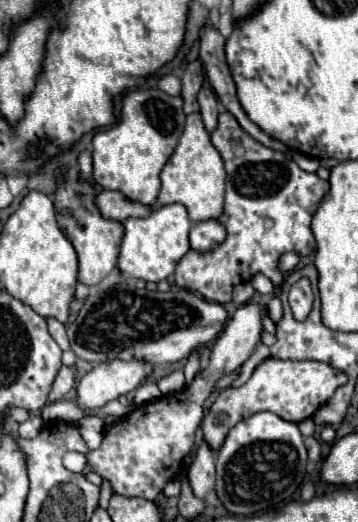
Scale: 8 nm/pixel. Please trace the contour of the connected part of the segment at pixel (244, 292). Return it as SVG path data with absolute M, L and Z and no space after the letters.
M243 282L243 284L235 286L235 290L233 290L233 302L235 304L245 304L245 302L249 302L253 298L253 294L255 294L253 286L249 282Z

